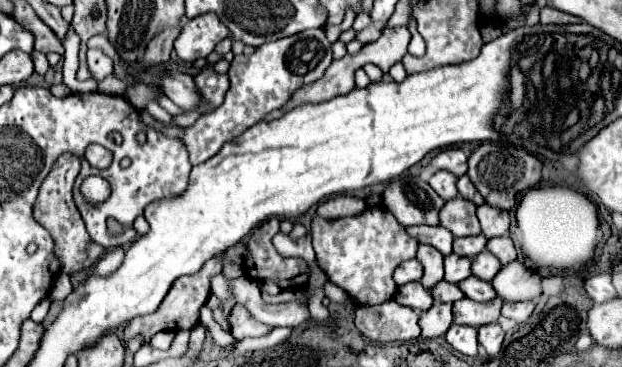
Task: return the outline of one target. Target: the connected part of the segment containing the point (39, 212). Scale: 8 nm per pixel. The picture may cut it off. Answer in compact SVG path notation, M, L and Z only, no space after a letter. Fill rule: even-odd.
M61 155L51 173L47 175L47 179L43 181L41 189L39 189L39 195L37 195L37 201L33 205L33 215L35 219L51 233L53 241L55 241L55 255L61 263L61 271L63 273L77 273L77 271L83 271L83 269L89 269L95 265L95 261L103 255L103 247L97 245L95 241L91 241L87 237L87 229L85 229L85 223L73 203L73 181L79 173L79 157L75 155Z

